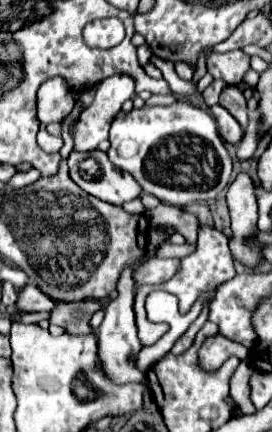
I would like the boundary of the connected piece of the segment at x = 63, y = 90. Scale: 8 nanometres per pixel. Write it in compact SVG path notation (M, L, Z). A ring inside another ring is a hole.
M47 80L37 94L37 116L43 124L61 124L75 106L73 92L69 92L65 80Z

